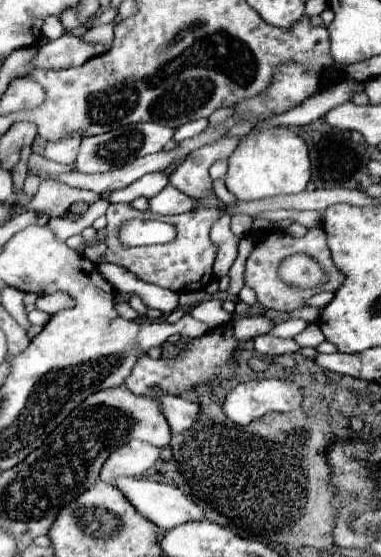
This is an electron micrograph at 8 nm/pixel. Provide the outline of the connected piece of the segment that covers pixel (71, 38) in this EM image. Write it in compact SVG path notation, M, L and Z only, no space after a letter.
M63 35L39 47L35 65L45 69L67 69L67 67L79 67L97 55L99 53L95 51L95 43L89 43L77 35Z

